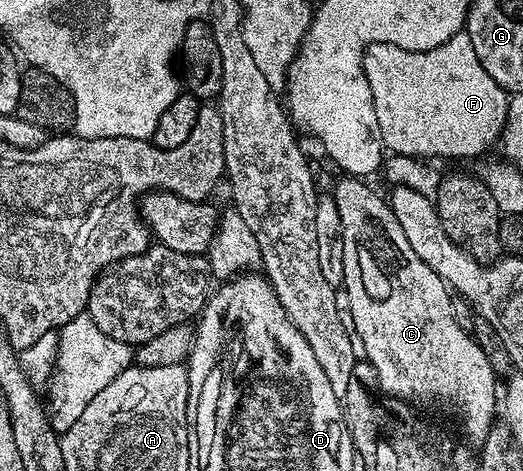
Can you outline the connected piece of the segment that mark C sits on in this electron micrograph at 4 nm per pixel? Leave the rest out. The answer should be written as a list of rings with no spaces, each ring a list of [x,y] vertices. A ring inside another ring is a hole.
[[[347,174],[341,175],[339,177],[341,180],[337,182],[336,189],[330,192],[330,195],[333,200],[335,200],[336,205],[338,206],[338,214],[342,217],[342,266],[344,267],[344,289],[346,290],[346,294],[350,298],[350,314],[352,315],[352,327],[358,330],[358,338],[362,338],[362,346],[364,347],[363,359],[367,360],[368,363],[374,366],[374,370],[376,371],[376,377],[378,378],[378,382],[380,383],[379,391],[386,396],[395,396],[398,400],[406,400],[411,402],[413,405],[421,406],[420,404],[429,404],[432,408],[441,408],[442,411],[445,412],[446,415],[449,416],[452,420],[457,420],[458,423],[464,427],[463,435],[466,437],[467,443],[472,446],[479,446],[486,442],[486,434],[490,432],[493,424],[497,423],[498,420],[498,388],[496,392],[496,383],[498,383],[498,377],[496,375],[495,370],[491,368],[490,360],[483,354],[482,347],[478,346],[478,342],[472,336],[471,332],[467,332],[466,330],[462,330],[462,326],[458,326],[458,322],[454,322],[454,313],[450,310],[450,302],[452,301],[453,293],[450,291],[447,284],[444,283],[444,279],[438,275],[437,272],[434,271],[430,266],[426,264],[422,260],[422,258],[418,258],[414,250],[410,248],[410,244],[406,240],[406,235],[402,232],[402,227],[398,224],[398,219],[395,217],[394,210],[391,208],[389,201],[385,199],[384,196],[380,197],[378,193],[375,192],[374,189],[371,188],[371,183],[365,182],[363,179],[357,178],[355,176],[349,176]]]

